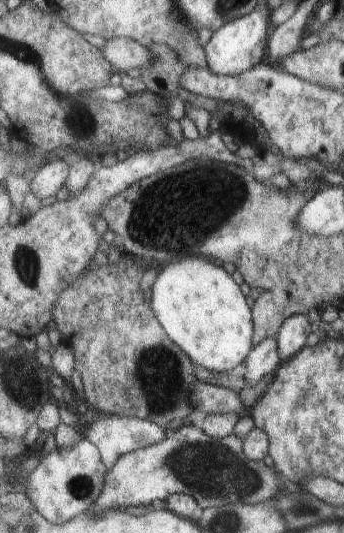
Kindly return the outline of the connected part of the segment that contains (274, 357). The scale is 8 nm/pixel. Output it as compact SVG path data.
M279 336L269 337L261 342L246 361L249 385L257 385L265 375L276 374L284 362L281 357L281 347L279 347Z

